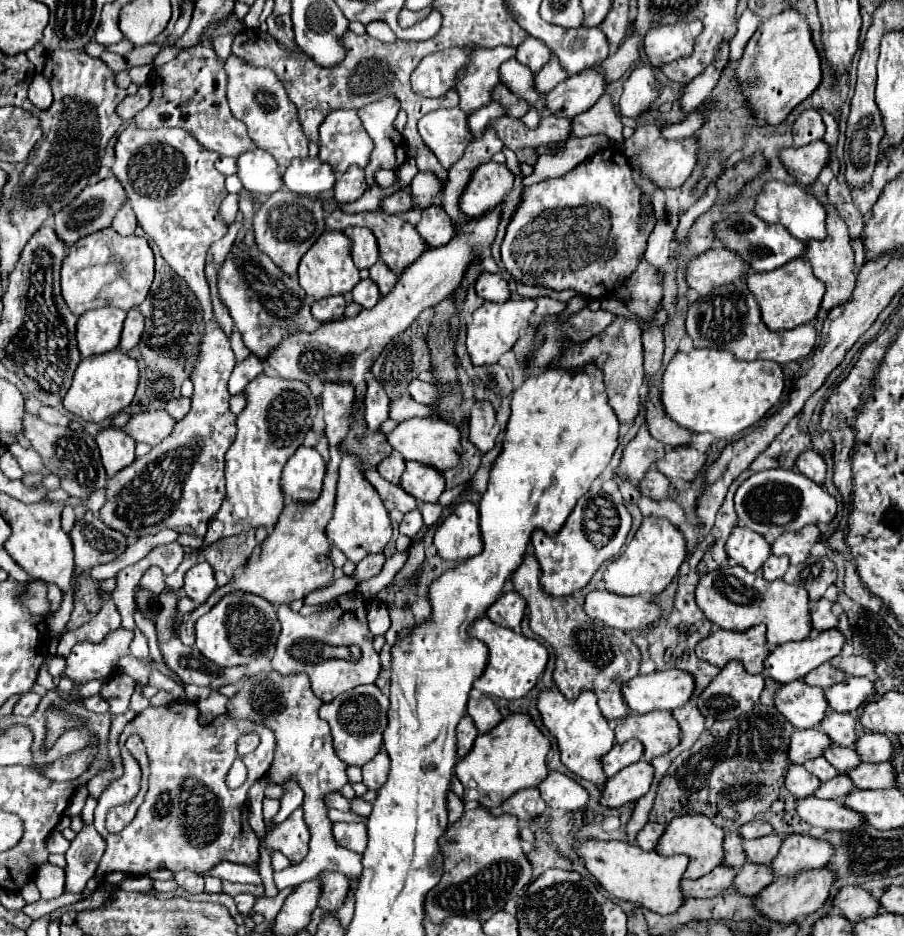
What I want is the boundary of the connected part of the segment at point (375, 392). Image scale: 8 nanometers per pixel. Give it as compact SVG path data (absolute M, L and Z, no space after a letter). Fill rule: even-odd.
M370 377L368 379L368 393L366 393L368 431L376 433L380 429L380 425L388 419L388 415L390 415L390 399L386 397L380 383L374 377Z

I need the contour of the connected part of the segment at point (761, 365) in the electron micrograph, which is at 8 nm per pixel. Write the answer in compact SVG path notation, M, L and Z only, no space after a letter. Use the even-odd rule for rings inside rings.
M694 349L694 351L690 351L690 353L676 353L674 355L674 359L670 361L670 365L666 367L666 371L664 371L664 377L662 377L662 403L664 403L664 409L666 409L666 413L678 423L678 425L682 425L682 427L686 427L686 429L690 429L690 431L694 431L694 433L704 433L704 431L708 431L708 433L712 433L716 439L730 439L730 437L734 437L734 435L740 435L742 431L746 431L746 429L750 429L752 425L756 425L772 407L776 407L778 405L778 401L780 401L780 395L782 395L782 391L784 391L784 371L782 371L782 367L778 365L778 363L774 363L774 361L738 361L730 351L716 351L716 349Z

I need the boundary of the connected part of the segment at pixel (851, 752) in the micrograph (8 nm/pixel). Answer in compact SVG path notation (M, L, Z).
M832 745L824 751L824 757L828 759L830 765L834 765L840 773L848 773L850 769L856 769L862 763L862 757L858 757L856 749L852 747L838 747Z

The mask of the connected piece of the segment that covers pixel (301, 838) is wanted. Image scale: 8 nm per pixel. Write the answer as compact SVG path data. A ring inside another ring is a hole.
M298 807L284 823L278 823L274 827L266 827L264 833L264 847L272 855L274 851L280 851L290 859L290 863L302 861L308 853L308 827L302 817L302 809Z

